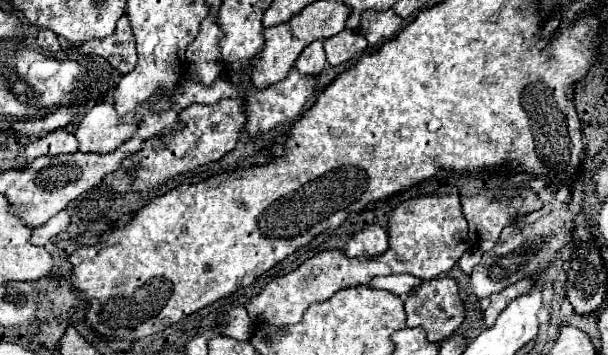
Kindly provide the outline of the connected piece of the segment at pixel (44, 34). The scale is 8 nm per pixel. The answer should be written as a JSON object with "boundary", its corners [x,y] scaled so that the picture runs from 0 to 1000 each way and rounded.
{"boundary":[[[66,82],[63,87],[63,104],[59,104],[59,121],[72,144],[86,144],[89,149],[89,144],[99,138],[99,115],[95,115],[95,104],[82,82]]]}

